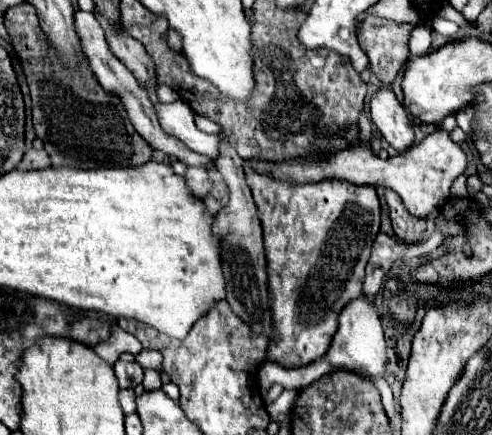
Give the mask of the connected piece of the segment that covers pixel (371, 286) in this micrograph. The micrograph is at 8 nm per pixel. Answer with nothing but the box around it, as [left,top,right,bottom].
[362,233,442,301]

